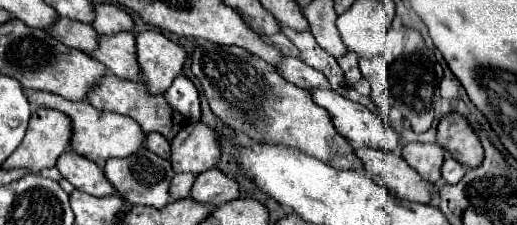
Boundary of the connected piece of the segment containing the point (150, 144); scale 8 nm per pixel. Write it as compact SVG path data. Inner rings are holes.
M149 133L145 139L145 145L149 151L157 153L159 157L169 159L169 141L165 137L161 137L161 133Z

